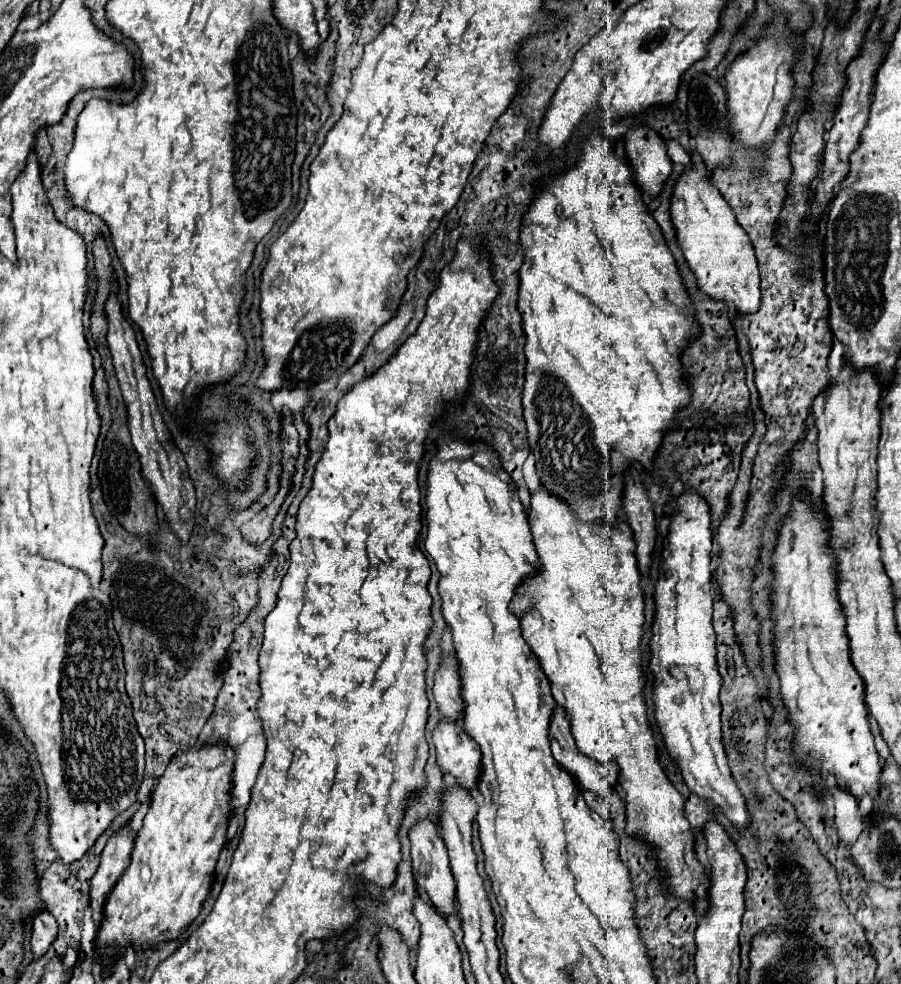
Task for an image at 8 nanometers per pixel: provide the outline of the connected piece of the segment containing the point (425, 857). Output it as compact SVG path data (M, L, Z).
M423 820L419 822L411 832L409 832L409 840L411 840L411 858L413 858L413 876L415 882L421 890L425 890L425 894L431 898L433 906L439 908L439 914L443 916L451 916L457 914L457 886L451 874L451 866L449 866L449 856L447 856L447 846L445 842L439 838L437 834L437 824L433 820Z

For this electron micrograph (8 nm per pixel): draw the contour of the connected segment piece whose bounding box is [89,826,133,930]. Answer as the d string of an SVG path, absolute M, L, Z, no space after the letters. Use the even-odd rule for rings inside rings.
M123 826L115 836L109 838L109 842L101 854L101 864L89 884L89 906L93 910L95 930L99 928L101 920L103 920L103 906L105 906L107 894L115 888L117 880L129 866L131 848L133 848L133 838L131 838L127 826Z

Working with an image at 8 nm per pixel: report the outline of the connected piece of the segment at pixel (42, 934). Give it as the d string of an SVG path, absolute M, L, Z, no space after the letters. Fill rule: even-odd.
M49 912L37 914L31 928L31 952L35 960L45 956L45 952L51 948L53 940L57 938L57 922Z

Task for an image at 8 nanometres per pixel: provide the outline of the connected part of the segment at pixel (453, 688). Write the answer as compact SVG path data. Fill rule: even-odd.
M443 654L441 668L435 674L433 696L439 704L441 714L451 722L463 720L463 700L461 700L461 678L457 676L451 660Z

